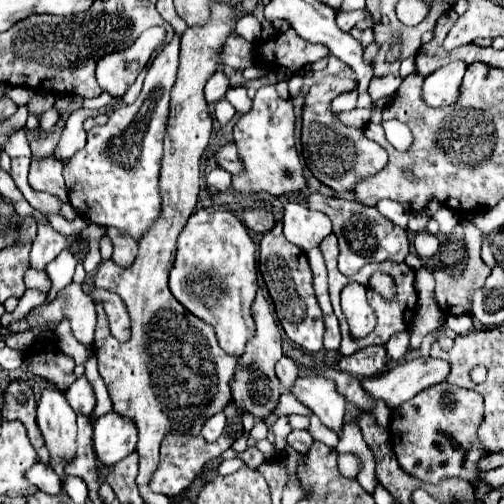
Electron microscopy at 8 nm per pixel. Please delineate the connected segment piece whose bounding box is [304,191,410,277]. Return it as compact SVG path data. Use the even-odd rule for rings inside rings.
M306 193L306 205L314 211L320 211L330 217L334 235L338 237L340 245L340 257L338 257L338 269L350 277L358 273L364 265L368 263L380 263L380 261L394 261L394 263L404 263L406 255L410 251L406 229L400 225L392 223L390 219L382 217L376 207L364 207L356 201L340 199L340 197L328 197L322 193Z

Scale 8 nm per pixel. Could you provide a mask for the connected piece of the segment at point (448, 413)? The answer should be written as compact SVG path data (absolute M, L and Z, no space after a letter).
M446 381L424 389L410 401L402 403L392 411L388 431L396 459L404 473L432 485L438 485L448 477L480 483L480 475L484 471L478 469L478 461L486 455L486 447L478 437L482 415L484 401L476 391L462 389Z

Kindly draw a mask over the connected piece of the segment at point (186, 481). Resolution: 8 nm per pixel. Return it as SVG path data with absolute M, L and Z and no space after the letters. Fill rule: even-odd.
M226 431L222 433L222 437L216 443L206 443L200 435L166 435L160 447L160 465L154 471L152 479L150 479L150 489L154 493L164 493L170 499L176 497L178 493L182 493L186 489L186 485L190 485L194 481L194 477L202 471L204 463L210 461L212 457L218 457L220 453L224 453L230 445L232 445L234 437L228 435Z

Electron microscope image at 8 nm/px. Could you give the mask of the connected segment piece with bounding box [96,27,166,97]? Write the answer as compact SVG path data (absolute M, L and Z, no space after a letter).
M150 27L124 51L116 51L100 57L96 65L98 85L106 93L114 97L122 97L128 85L134 83L138 73L150 61L156 47L164 43L164 39L166 39L166 31L162 27Z

